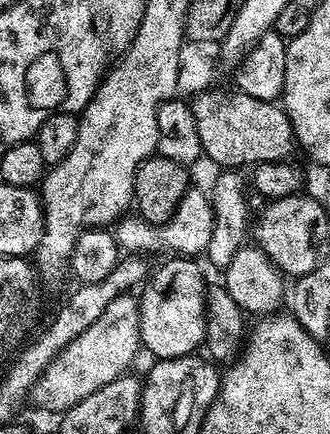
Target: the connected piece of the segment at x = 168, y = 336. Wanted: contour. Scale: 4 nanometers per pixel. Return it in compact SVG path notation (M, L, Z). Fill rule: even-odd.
M170 257L167 263L153 268L138 299L138 337L143 348L154 354L155 360L175 359L181 355L193 355L203 346L206 337L205 284L202 271L190 257Z

